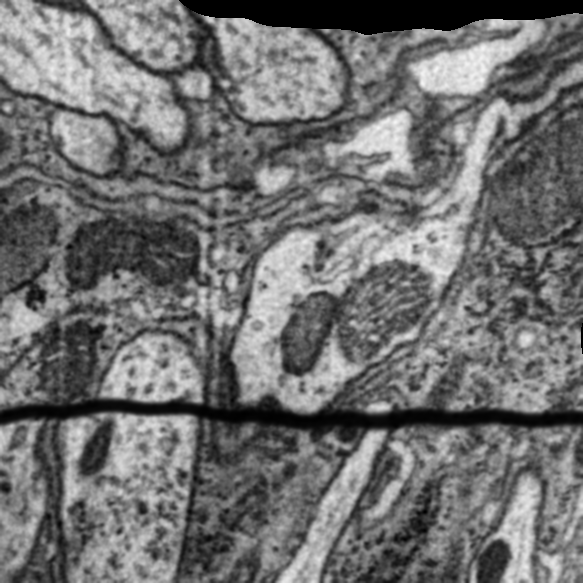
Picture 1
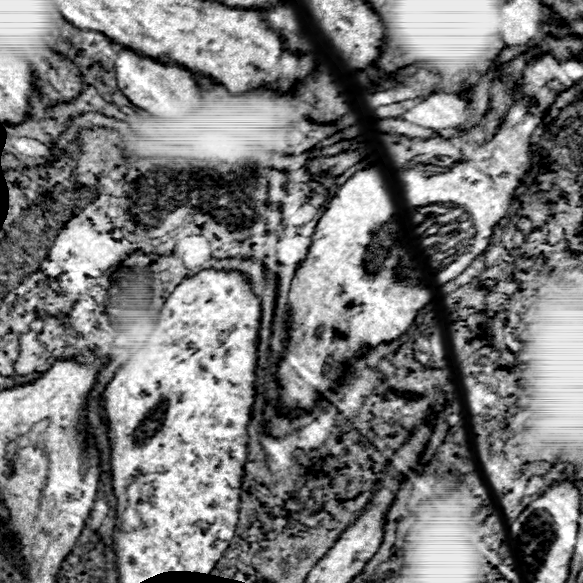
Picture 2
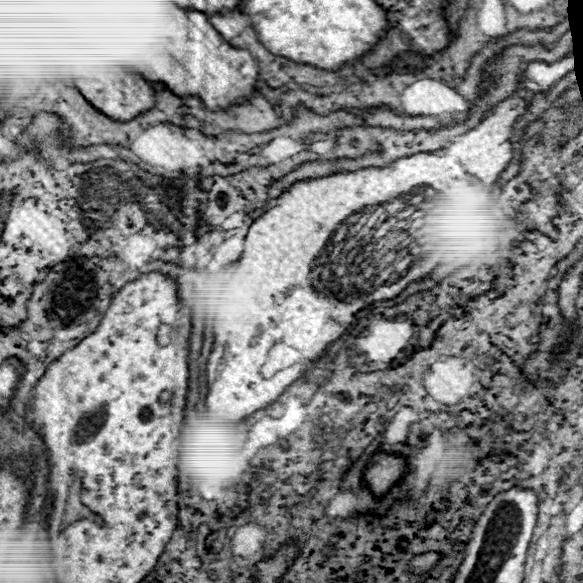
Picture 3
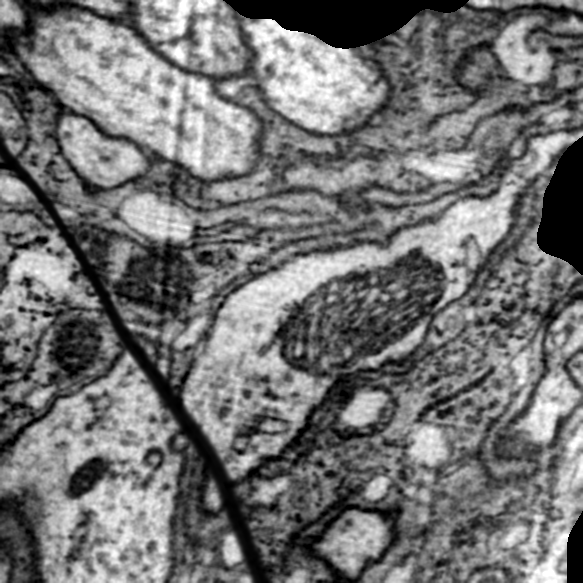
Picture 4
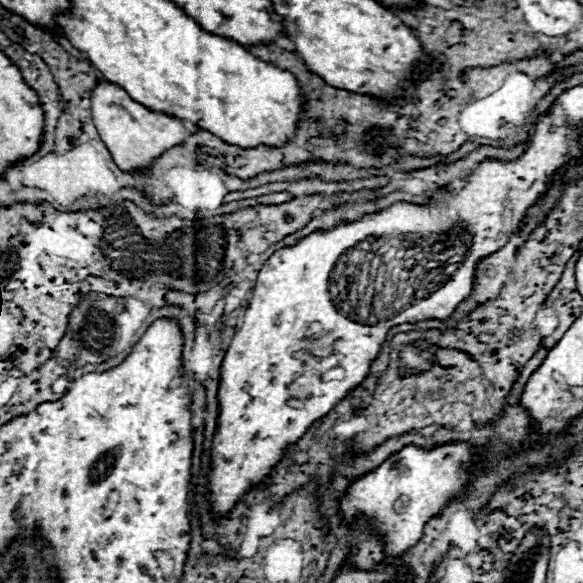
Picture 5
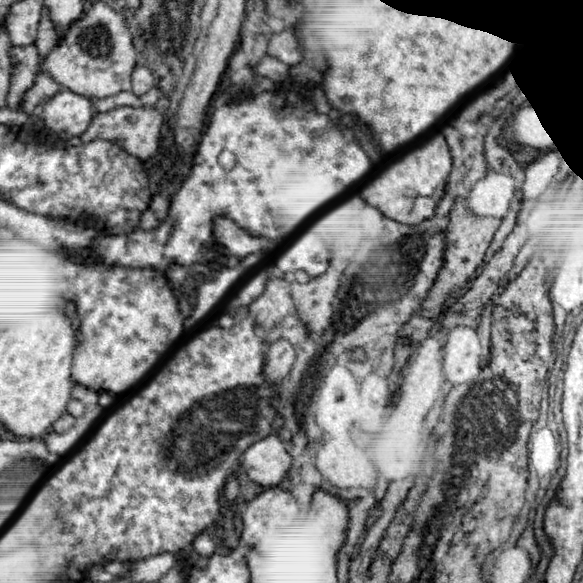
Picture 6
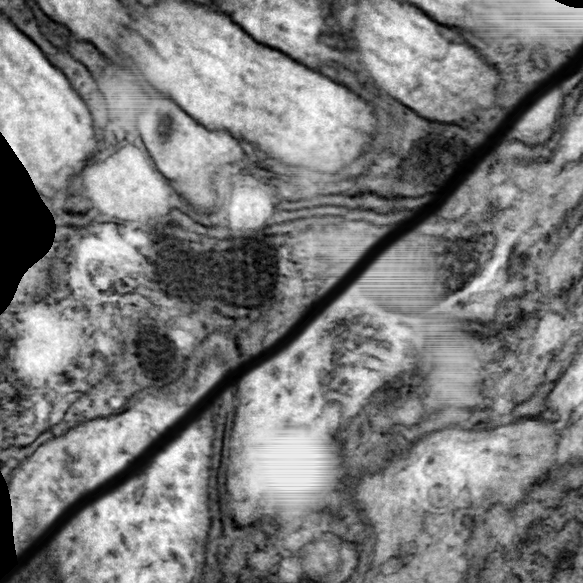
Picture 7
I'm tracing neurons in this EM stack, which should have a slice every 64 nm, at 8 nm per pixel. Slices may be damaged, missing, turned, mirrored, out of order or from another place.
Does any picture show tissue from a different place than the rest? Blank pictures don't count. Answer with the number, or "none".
6

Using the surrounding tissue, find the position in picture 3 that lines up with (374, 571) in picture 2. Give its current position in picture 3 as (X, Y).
(315, 566)

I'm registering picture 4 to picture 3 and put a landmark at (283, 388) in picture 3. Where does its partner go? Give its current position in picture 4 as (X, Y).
(256, 454)

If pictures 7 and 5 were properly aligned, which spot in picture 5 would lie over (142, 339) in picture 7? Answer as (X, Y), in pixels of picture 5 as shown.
(89, 325)

